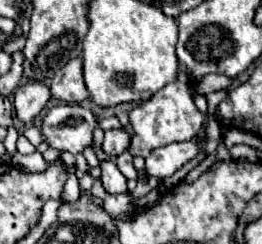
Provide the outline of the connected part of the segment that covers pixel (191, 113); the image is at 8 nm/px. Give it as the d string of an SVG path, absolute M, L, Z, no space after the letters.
M179 70L179 76L175 82L167 84L159 92L155 92L149 100L141 102L129 112L129 122L125 124L125 130L131 132L129 152L133 156L147 156L151 150L171 144L171 142L185 142L195 136L195 132L205 124L207 116L201 114L193 102L193 82L189 80L187 72Z

